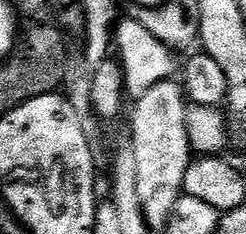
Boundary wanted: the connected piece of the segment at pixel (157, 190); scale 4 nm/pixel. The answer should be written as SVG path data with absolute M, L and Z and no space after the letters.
M176 79L158 83L146 91L135 103L138 153L150 169L148 181L152 184L151 208L167 214L176 205L186 189L188 169L194 160L190 132L190 104L184 89Z

